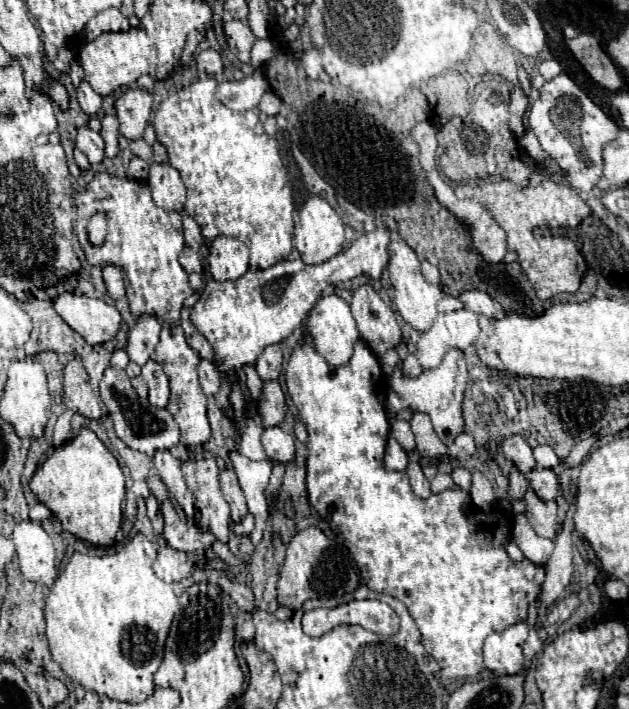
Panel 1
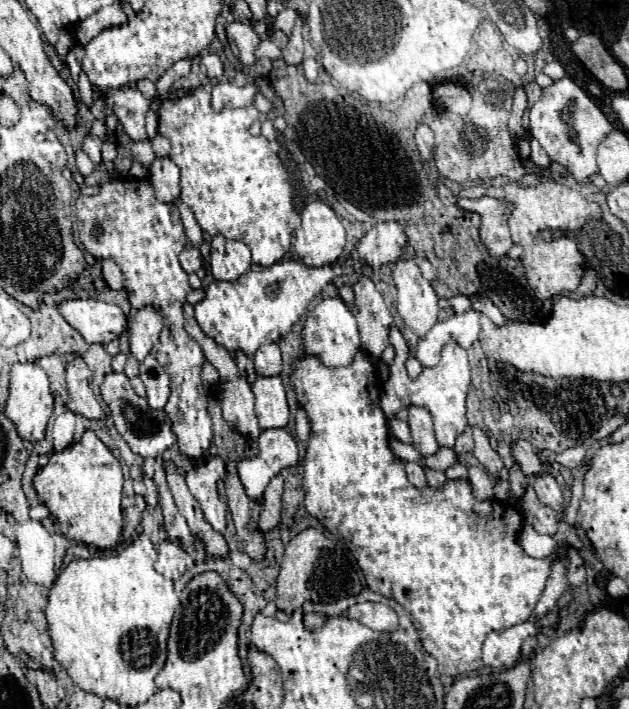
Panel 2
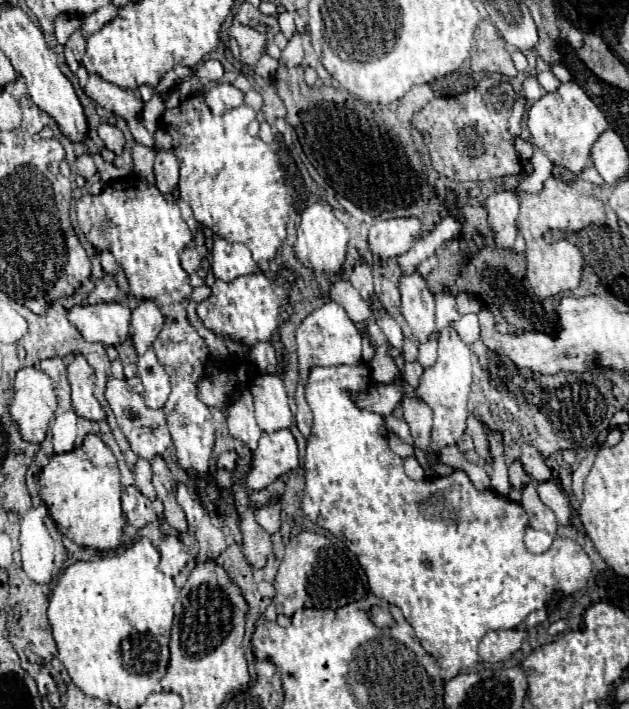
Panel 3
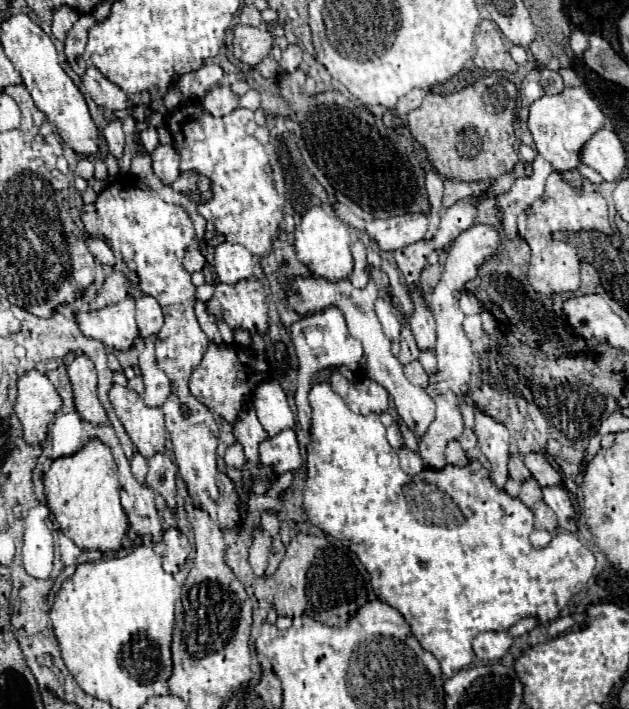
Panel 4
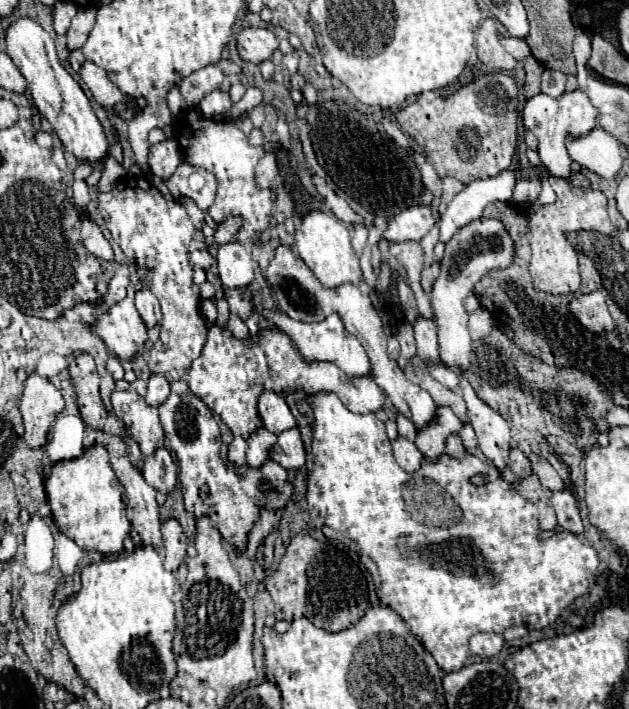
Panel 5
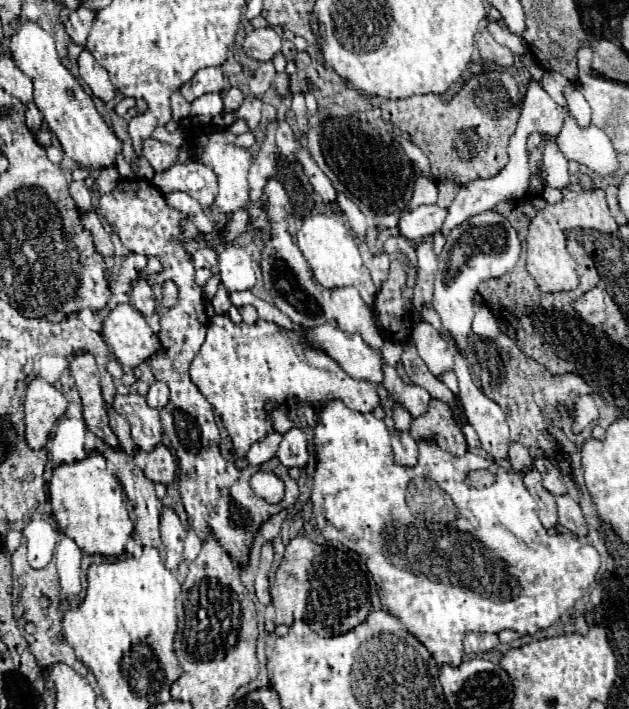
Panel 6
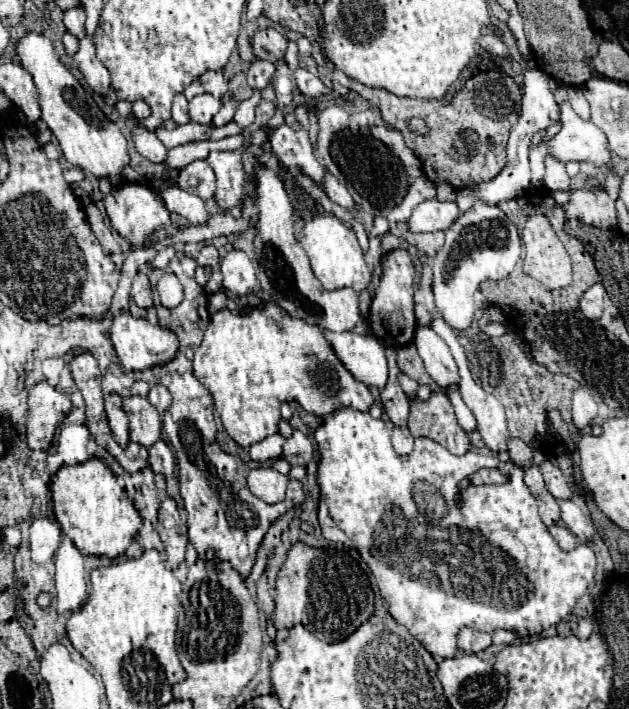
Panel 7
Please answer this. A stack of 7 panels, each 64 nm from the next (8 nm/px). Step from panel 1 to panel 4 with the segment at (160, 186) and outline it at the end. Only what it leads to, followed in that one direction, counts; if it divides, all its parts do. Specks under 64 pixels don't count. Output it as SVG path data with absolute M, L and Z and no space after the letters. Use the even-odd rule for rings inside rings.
M160 144L152 154L152 168L154 174L164 182L164 184L172 184L178 174L180 174L180 154L176 152L176 148L172 144Z

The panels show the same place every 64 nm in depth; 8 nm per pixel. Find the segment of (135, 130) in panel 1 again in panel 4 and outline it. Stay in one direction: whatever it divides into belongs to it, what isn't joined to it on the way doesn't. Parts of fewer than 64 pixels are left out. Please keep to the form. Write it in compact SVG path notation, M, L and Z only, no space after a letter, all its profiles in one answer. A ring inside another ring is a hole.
M94 66L86 68L82 82L84 82L84 88L88 90L88 94L92 96L92 100L100 108L122 110L122 108L130 106L128 96L114 82L110 82L98 68L94 68ZM150 128L150 130L142 132L142 134L140 134L140 140L142 140L144 148L146 148L146 150L150 150L150 152L160 144L160 140L158 140L158 132L156 132L154 128Z

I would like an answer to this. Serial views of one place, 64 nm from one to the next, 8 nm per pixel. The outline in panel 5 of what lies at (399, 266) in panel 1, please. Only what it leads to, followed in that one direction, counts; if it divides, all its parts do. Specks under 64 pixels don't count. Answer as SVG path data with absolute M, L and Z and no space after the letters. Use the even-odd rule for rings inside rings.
M418 318L414 324L414 338L416 338L416 354L432 364L442 364L438 354L438 336L436 324L426 318Z

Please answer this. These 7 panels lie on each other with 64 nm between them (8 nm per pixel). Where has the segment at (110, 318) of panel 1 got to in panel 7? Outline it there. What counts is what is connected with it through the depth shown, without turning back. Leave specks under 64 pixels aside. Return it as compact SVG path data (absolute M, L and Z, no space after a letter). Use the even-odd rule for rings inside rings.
M122 312L120 316L114 318L114 324L110 328L110 338L114 342L120 364L124 366L126 372L130 372L130 370L144 372L154 366L164 366L170 360L174 360L174 356L178 352L178 336L172 330L162 328L160 324L154 326L144 318L134 318L130 312Z

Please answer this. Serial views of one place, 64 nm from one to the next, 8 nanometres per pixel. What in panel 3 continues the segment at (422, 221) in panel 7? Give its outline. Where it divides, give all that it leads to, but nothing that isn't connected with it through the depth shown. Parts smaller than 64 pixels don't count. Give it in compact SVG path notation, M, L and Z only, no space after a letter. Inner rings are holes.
M392 218L392 220L376 220L368 234L368 244L374 256L380 260L388 260L390 256L404 254L412 244L422 236L422 222L418 218Z

